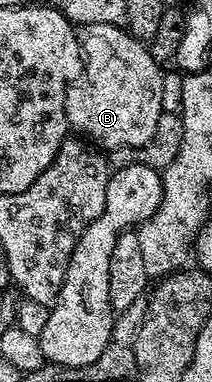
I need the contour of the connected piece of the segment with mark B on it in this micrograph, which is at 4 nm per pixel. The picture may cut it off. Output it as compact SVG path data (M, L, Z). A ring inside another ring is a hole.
M104 22L78 29L84 57L83 79L67 87L65 98L68 127L108 151L148 143L164 113L162 67L144 43L142 45L123 29Z

